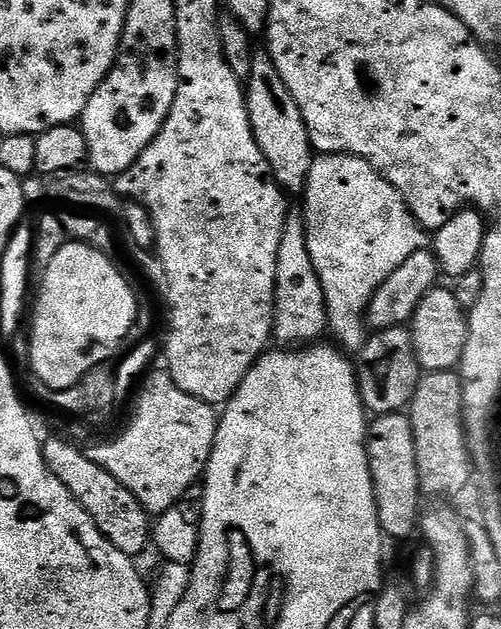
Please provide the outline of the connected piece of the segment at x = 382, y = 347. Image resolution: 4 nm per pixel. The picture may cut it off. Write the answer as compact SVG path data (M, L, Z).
M407 327L381 328L369 335L364 349L358 353L356 381L360 383L360 397L365 409L376 416L388 416L392 412L403 413L411 405L422 369Z

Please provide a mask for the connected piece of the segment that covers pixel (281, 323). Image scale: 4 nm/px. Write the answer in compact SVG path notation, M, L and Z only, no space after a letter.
M289 211L284 217L282 242L278 242L278 274L274 290L274 318L272 319L272 334L275 343L280 346L311 346L321 339L323 332L327 333L328 307L322 294L322 282L318 278L318 270L314 270L314 261L310 259L308 249L308 227L304 225L304 217L299 211Z

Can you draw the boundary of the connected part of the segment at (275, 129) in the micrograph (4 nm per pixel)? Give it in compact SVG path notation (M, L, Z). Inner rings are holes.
M257 51L252 57L250 78L246 81L246 99L252 133L276 183L285 193L303 193L308 185L310 166L314 163L314 149L302 110L290 90L286 90L286 82L282 82L282 74L278 74L278 66L274 66L267 51Z

